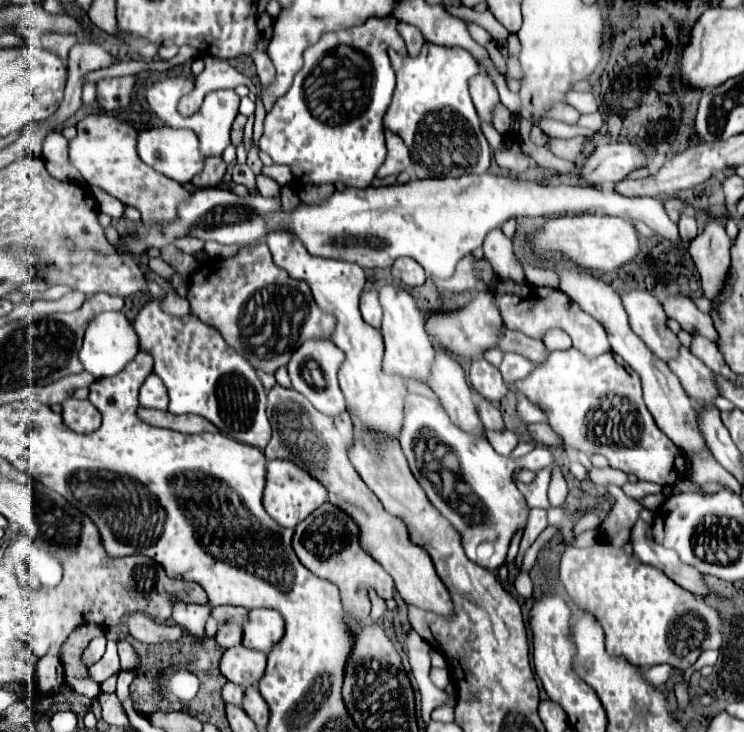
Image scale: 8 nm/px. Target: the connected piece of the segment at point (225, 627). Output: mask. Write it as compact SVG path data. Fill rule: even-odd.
M231 619L231 621L225 621L225 623L219 627L215 639L219 641L219 645L221 645L223 649L229 649L229 647L239 645L239 643L241 643L241 625L239 625L237 621L233 621L233 619Z

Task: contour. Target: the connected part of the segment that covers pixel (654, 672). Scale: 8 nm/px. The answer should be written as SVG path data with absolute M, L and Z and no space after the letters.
M657 665L657 667L649 667L649 669L643 669L643 679L653 685L653 687L661 687L669 681L669 675L671 675L671 665Z

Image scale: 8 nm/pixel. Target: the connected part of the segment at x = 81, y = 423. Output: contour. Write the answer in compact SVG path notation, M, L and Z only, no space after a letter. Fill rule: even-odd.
M69 397L63 403L63 421L75 433L91 433L101 427L101 413L91 405L91 401L77 401Z

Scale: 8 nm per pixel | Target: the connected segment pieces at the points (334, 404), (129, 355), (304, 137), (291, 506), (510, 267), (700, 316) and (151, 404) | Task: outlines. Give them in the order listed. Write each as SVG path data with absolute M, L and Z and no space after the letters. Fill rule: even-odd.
M317 339L317 341L305 341L291 357L289 361L289 377L293 383L293 389L305 395L315 409L319 409L325 415L339 415L345 411L345 399L337 383L337 371L339 365L343 363L343 351L327 341L327 339Z
M101 313L89 323L85 331L79 359L85 371L89 371L95 379L101 379L101 377L117 375L137 353L139 353L139 339L135 337L135 329L131 321L123 313Z
M369 17L363 25L325 33L315 45L307 47L303 53L305 65L295 75L291 89L275 101L271 111L263 121L263 135L259 139L261 151L265 151L273 163L287 165L293 173L297 185L323 185L323 183L343 183L347 187L369 187L377 169L385 161L385 137L383 137L383 115L391 103L391 95L395 89L395 73L391 69L387 49L393 49L402 56L407 54L404 42L397 31L399 21L395 17ZM337 47L349 47L353 61L359 65L359 71L343 73L343 65L339 63L333 71L323 71L321 61Z
M269 461L267 463L267 481L263 491L263 507L269 513L273 521L277 521L283 527L295 527L305 517L309 517L319 505L327 501L327 489L313 479L307 471L299 469L291 461Z
M493 229L483 243L483 253L485 257L491 261L493 269L497 271L499 277L515 281L515 285L527 285L525 273L519 267L513 249L511 249L511 241L503 235L501 229Z
M669 297L663 303L663 309L667 313L669 319L675 319L681 323L681 327L691 333L691 335L701 335L707 337L709 341L717 343L717 331L715 325L711 321L711 317L707 313L701 313L695 303L687 297Z
M151 373L145 383L141 385L139 391L139 403L141 407L149 407L149 409L167 409L167 389L163 385L163 381L159 381L159 377L155 377L155 373Z

